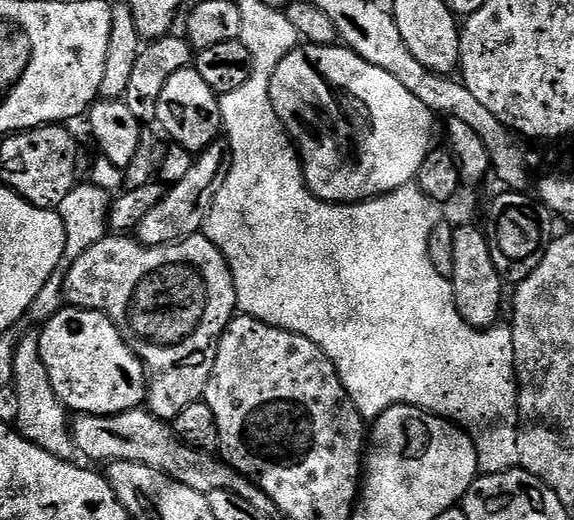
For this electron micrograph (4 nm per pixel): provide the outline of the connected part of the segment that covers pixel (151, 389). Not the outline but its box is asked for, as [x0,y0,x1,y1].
[63,233,237,421]

